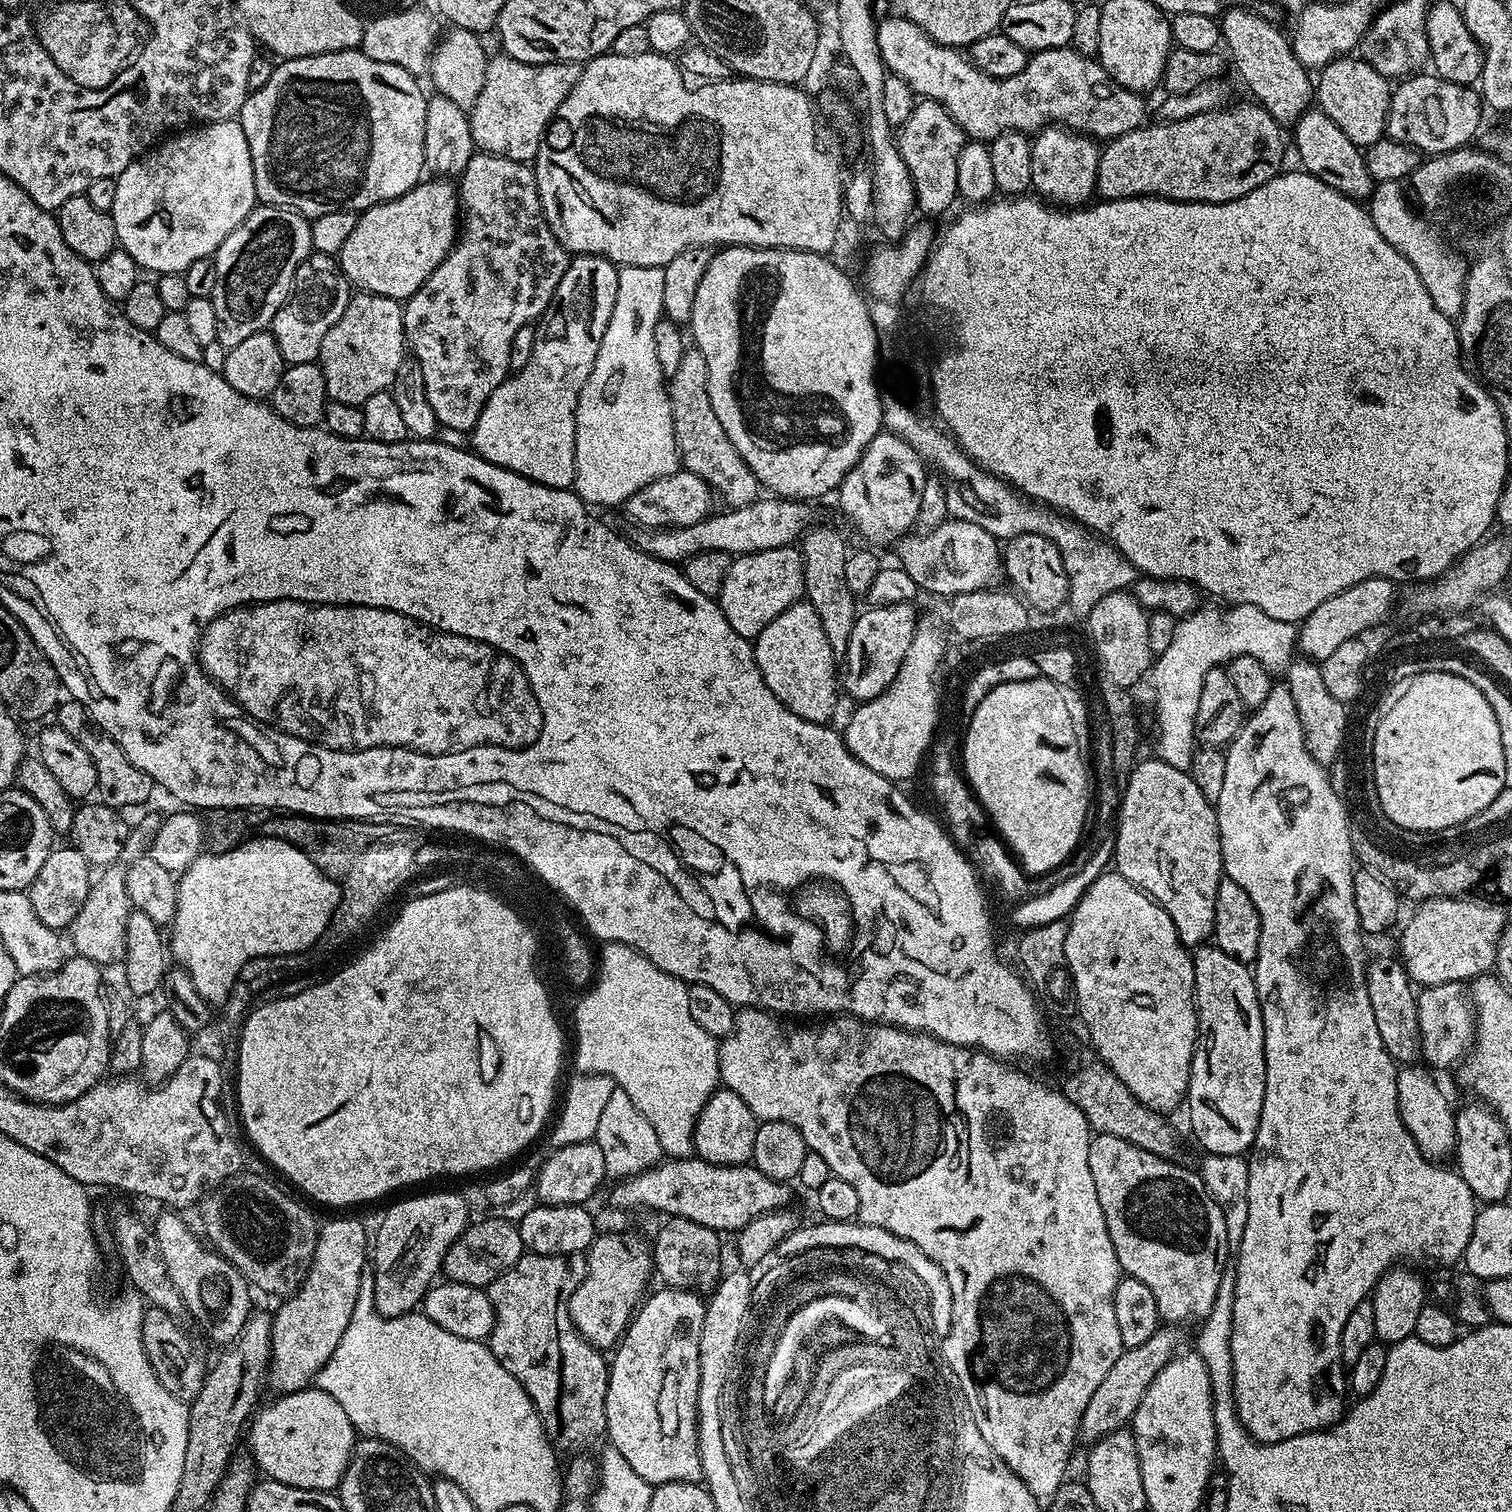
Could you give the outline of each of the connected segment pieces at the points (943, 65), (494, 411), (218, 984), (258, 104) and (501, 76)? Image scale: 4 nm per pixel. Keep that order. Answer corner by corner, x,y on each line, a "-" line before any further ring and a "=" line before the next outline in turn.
895,14
889,17
889,20
881,19
877,23
878,50
887,71
902,78
902,82
906,82
908,89
917,97
933,100
944,107
958,127
966,133
969,141
990,142
1004,132
1035,134
1042,128
1063,126
1073,132
1080,132
1083,136
1091,136
1097,142
1107,142
1117,140
1122,134
1145,123
1145,97
1134,90
1126,90
1126,86
1111,80
1099,59
1084,56
1071,46
1031,53
1022,74
1014,74
1010,78
994,78
978,70
978,66
974,66
961,49
936,44
934,38
923,32
912,20
=
605,256
571,257
566,274
554,290
554,298
548,303
536,328
534,350
526,366
515,369
490,394
478,422
470,433
471,451
483,460
502,466
506,470
525,476
547,488
571,489
576,482
576,411
590,370
594,370
594,358
598,358
598,346
610,314
614,310
614,298
618,298
618,268
=
257,835
255,838
246,840
239,844
234,850
229,852
213,852
205,851
199,858
186,869
185,872
179,873
177,883
177,902
176,917
174,919
174,927
170,932
170,956
179,967
185,968
194,986
200,992
201,998
207,1000
209,1005
223,1005
225,1001
232,996
236,987
236,979
240,976
240,971
247,966
251,960
260,960
263,956
272,956
279,958
288,953
299,953
306,951
312,944
318,942
318,938
326,930
332,917
336,913
336,908
340,904
341,885
337,883
333,877
327,876
322,870
318,870
318,866
314,866
311,856
302,854
302,850
298,850
298,846
294,846
285,840
279,840
273,836
=
347,48
341,52
323,52
317,56
294,56
277,63
266,86
249,91
238,117
246,134
246,142
250,146
257,201
264,206
290,208
305,218
315,218
331,212
359,214
368,208
373,208
375,204
384,204
387,200
397,200
400,196
405,196
410,189
421,183
420,172
425,171
423,138
429,97
420,89
420,83
417,77
402,70
402,66
394,66
390,62
374,62
374,58
355,48
=
493,55
488,61
486,82
482,82
482,94
478,94
474,106
468,112
470,133
473,135
475,147
481,152
505,156
511,160
535,161
536,152
544,139
544,133
548,131
548,126
555,117
558,106
562,106
566,94
570,94
579,77
580,68
572,62
527,64
518,62
512,56

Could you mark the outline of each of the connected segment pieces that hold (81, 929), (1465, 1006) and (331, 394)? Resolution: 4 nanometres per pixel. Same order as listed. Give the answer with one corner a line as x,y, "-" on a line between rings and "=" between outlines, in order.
120,862
105,867
101,871
103,873
93,879
86,901
70,925
75,953
101,966
107,966
114,960
123,961
124,958
126,922
132,911
130,896
126,890
126,871
127,867
=
1446,982
1429,988
1421,987
1416,992
1416,1009
1423,1063
1449,1069
1459,1065
1474,1043
1474,1008
1465,985
1461,982
=
357,291
349,295
342,318
330,326
330,334
322,338
318,361
329,400
359,404
366,398
391,389
398,366
406,358
404,309
401,301
373,292

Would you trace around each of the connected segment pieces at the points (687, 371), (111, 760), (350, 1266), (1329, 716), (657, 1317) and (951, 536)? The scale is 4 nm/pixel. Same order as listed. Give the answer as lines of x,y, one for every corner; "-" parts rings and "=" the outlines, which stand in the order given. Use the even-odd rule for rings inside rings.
695,350
685,351
682,362
678,362
678,370
674,370
666,387
672,407
676,451
680,453
681,465
706,481
713,493
728,503
725,505
729,509
753,504
761,495
762,485
750,466
746,466
742,454
734,450
734,442
726,438
726,430
722,430
722,422
718,422
714,406
710,406
706,358
702,358
=
65,699
55,709
54,716
60,719
57,720
59,727
65,728
80,743
82,750
90,754
90,762
94,762
98,796
103,803
109,808
125,810
124,808
136,808
151,798
154,791
151,778
142,770
138,770
138,766
134,766
130,758
126,758
126,750
122,750
122,746
116,739
97,727
92,717
85,712
84,707
77,700
=
340,1216
337,1220
328,1220
319,1225
314,1246
314,1258
302,1286
293,1296
287,1297
284,1304
272,1316
272,1357
268,1363
266,1377
267,1387
273,1388
276,1394
300,1392
315,1381
320,1368
334,1354
338,1342
342,1342
342,1334
346,1334
346,1326
350,1326
350,1314
354,1314
354,1302
358,1302
358,1294
366,1284
366,1265
370,1260
370,1232
364,1229
360,1220
351,1220
348,1216
=
1307,658
1293,659
1286,673
1286,687
1290,698
1294,698
1294,710
1298,710
1298,722
1302,722
1302,734
1306,738
1306,750
1319,764
1331,766
1341,755
1344,747
1344,735
1350,727
1345,701
1334,698
1326,690
1326,678
1319,663
=
667,1286
661,1287
661,1289
661,1292
654,1293
652,1297
649,1295
639,1305
638,1311
633,1315
628,1329
624,1331
623,1336
620,1338
620,1343
614,1349
616,1357
611,1357
608,1370
608,1389
606,1390
606,1426
608,1427
606,1436
607,1439
612,1439
609,1440
611,1447
616,1448
618,1454
622,1454
622,1458
626,1458
626,1462
630,1462
630,1470
634,1470
634,1474
638,1474
638,1478
642,1478
647,1484
653,1486
665,1484
666,1482
690,1482
694,1484
702,1476
702,1462
700,1461
700,1451
698,1450
698,1430
696,1429
696,1406
701,1399
698,1342
702,1338
705,1301
702,1299
701,1293
696,1290
669,1288
=
965,520
944,521
942,526
923,534
908,534
899,541
899,567
914,578
917,589
951,598
970,590
982,590
999,585
1002,580
1002,548
996,537
982,526

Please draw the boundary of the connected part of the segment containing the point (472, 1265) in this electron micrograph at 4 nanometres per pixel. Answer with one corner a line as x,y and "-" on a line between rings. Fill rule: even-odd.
486,1218
477,1224
476,1221
469,1223
465,1232
450,1246
450,1250
446,1250
442,1272
454,1282
487,1289
494,1278
506,1274
506,1270
510,1270
510,1266
514,1266
525,1251
520,1229
513,1221

